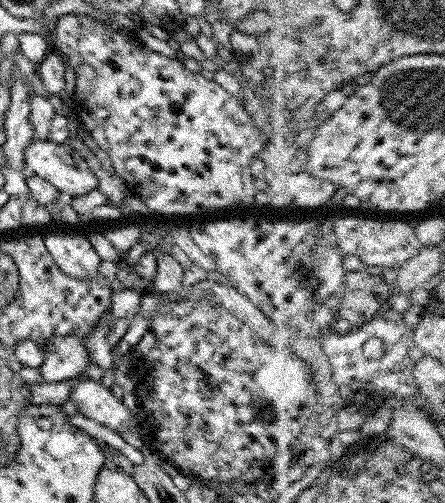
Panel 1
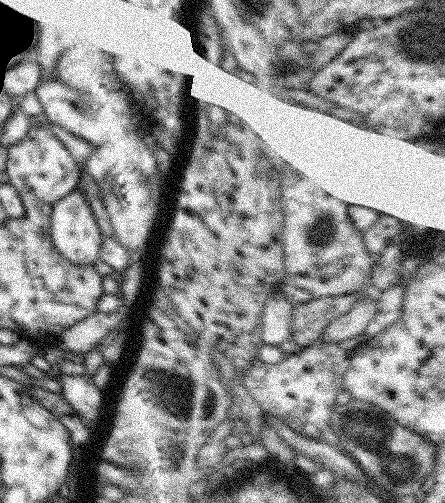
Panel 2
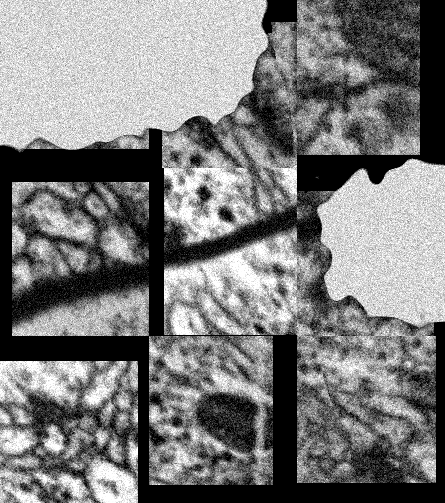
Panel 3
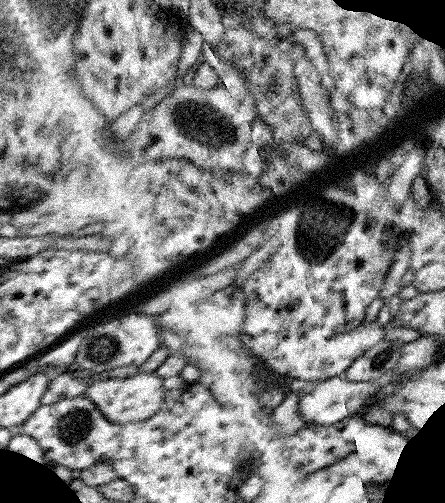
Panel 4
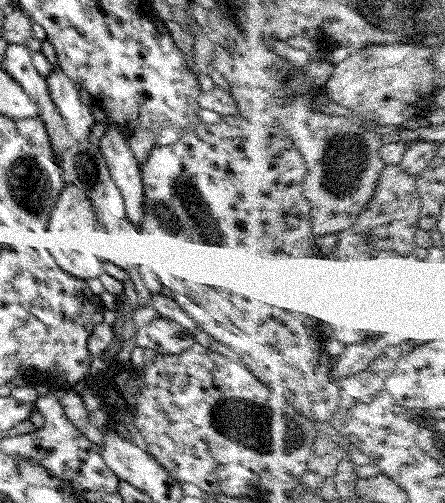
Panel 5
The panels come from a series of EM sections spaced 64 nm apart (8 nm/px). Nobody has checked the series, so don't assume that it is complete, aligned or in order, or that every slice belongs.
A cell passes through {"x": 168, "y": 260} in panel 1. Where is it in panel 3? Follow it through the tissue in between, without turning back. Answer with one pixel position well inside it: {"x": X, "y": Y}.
{"x": 188, "y": 326}

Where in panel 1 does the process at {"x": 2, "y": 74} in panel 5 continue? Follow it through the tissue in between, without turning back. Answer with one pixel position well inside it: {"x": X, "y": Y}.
{"x": 58, "y": 163}

